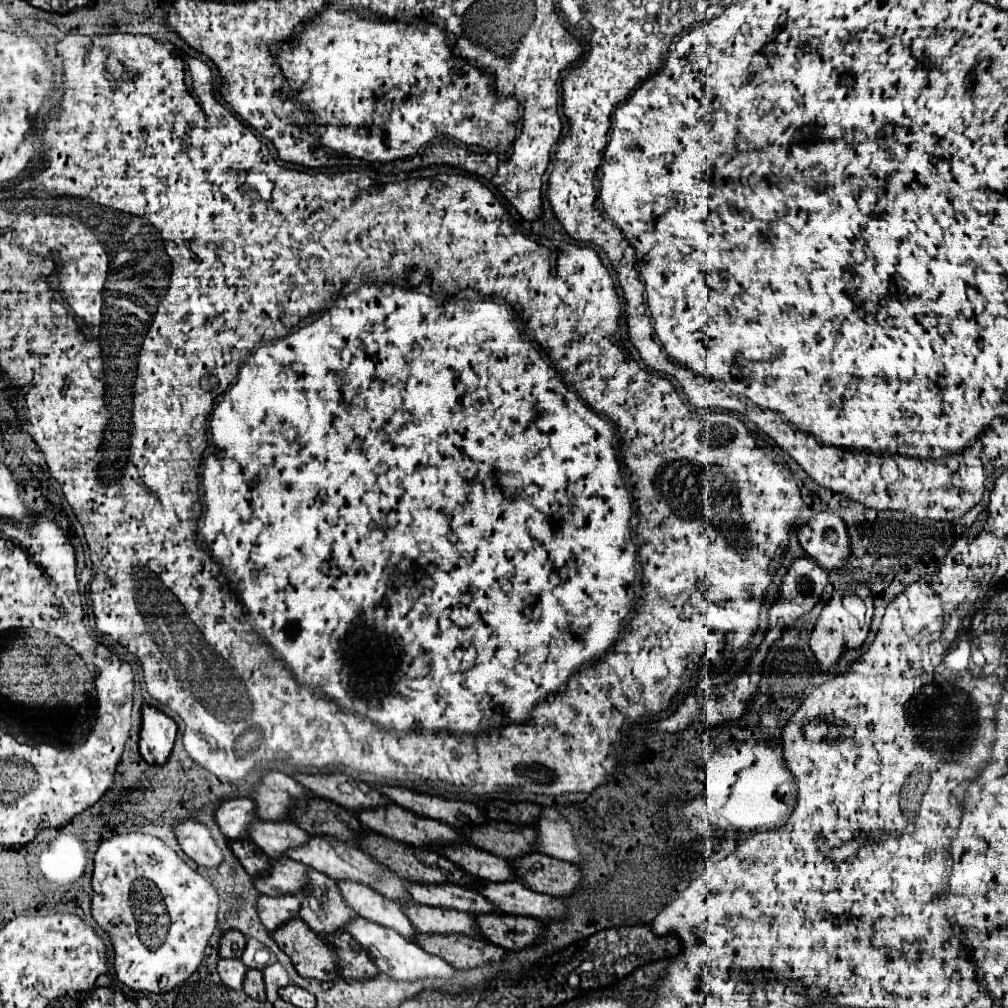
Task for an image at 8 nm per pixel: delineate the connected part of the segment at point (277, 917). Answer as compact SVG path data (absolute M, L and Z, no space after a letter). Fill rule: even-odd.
M284 894L284 896L258 896L258 916L266 930L276 930L290 918L294 918L300 910L300 894Z

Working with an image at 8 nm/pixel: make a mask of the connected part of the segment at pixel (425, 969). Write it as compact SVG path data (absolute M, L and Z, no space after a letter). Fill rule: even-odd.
M354 916L346 924L346 932L368 952L368 956L378 966L378 970L382 970L384 974L388 974L396 980L412 980L412 982L422 980L422 978L444 978L444 980L448 980L454 976L454 968L450 964L446 964L444 960L440 960L440 956L432 956L432 954L424 952L414 942L408 942L404 936L396 934L396 930L376 926L376 922L368 922L366 918Z

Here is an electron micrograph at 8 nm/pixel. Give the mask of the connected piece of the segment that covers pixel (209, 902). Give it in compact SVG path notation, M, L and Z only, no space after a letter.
M122 834L104 840L94 854L92 874L92 904L90 912L100 928L106 928L114 946L114 970L120 982L128 984L134 992L164 994L174 990L180 982L188 980L190 974L200 966L208 938L216 928L218 898L212 882L206 880L190 864L182 862L178 854L168 848L162 840L148 834Z

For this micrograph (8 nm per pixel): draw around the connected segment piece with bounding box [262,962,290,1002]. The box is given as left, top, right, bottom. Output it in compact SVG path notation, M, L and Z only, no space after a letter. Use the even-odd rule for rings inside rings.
M276 962L270 964L262 970L264 974L264 984L266 984L266 994L268 994L268 1002L274 1002L278 998L278 990L290 984L290 978L286 974L286 970Z

